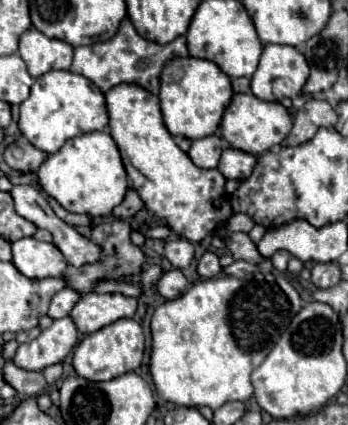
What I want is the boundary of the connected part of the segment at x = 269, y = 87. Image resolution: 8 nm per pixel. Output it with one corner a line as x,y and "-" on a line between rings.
265,44
259,66
251,78
251,90
257,98
280,102
283,98
295,98
309,78
309,66
305,56
283,44

